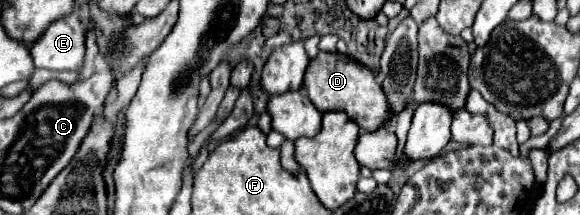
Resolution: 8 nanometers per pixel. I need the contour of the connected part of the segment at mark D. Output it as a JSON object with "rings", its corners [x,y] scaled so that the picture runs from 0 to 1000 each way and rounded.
{"rings":[[[552,237],[528,321],[524,414],[552,526],[593,516],[628,609],[652,600],[666,572],[669,470],[666,470],[655,395],[645,377],[645,340],[603,256],[586,256],[583,237],[572,237],[572,247]]]}

